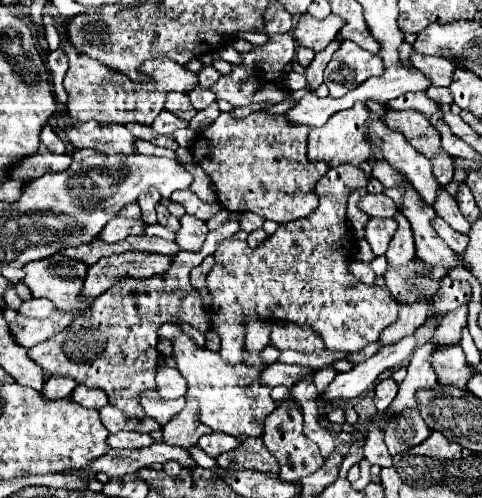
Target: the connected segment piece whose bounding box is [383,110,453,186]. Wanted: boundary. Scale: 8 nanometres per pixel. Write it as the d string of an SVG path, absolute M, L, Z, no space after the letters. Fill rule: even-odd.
M389 110L383 122L391 130L399 130L417 152L429 158L433 166L433 176L437 178L439 184L447 186L453 180L451 156L443 152L439 132L431 128L431 122L425 116L419 116L419 112L391 112Z

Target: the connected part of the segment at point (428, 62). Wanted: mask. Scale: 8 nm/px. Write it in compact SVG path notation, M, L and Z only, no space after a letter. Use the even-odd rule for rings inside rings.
M411 54L411 62L415 64L417 70L421 70L425 76L429 76L433 86L447 86L451 80L451 72L455 70L455 66L445 60L445 58L437 58L437 56L419 56L419 54Z

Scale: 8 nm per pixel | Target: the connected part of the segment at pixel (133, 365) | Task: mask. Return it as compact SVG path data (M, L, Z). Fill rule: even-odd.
M151 276L151 278L125 278L115 282L107 292L97 296L91 304L91 310L77 316L63 332L51 336L43 344L37 344L35 348L29 348L29 356L51 376L69 376L77 384L95 386L101 388L109 396L109 404L119 408L127 418L145 418L141 398L143 392L155 390L155 374L159 368L159 328L165 322L187 322L199 332L207 334L211 330L209 326L209 314L203 306L201 294L187 282L171 276Z

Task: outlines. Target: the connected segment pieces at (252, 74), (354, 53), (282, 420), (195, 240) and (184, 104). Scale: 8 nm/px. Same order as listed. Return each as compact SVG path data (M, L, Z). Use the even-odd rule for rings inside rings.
M273 34L267 44L255 46L253 52L243 54L243 64L233 66L231 76L221 76L211 92L217 98L231 102L233 106L247 106L253 102L271 102L279 104L281 100L291 98L290 90L285 84L286 73L283 66L289 64L295 56L295 38L291 34Z
M343 40L325 68L325 84L329 88L329 94L333 98L339 98L347 94L347 90L363 84L363 80L379 76L383 70L383 62L377 54L363 50L355 42Z
M287 400L283 404L277 404L277 408L265 418L261 440L263 440L265 448L279 462L279 478L281 480L299 482L323 466L323 456L319 452L319 446L315 442L311 442L303 432L303 414L299 412L299 408L291 406L291 402L287 402Z
M185 214L181 218L181 230L177 232L175 242L183 248L183 250L199 250L203 246L203 240L207 236L207 224L197 220L195 216Z
M167 92L167 100L165 100L165 110L167 112L195 112L191 102L189 102L189 96L183 94L183 92Z

